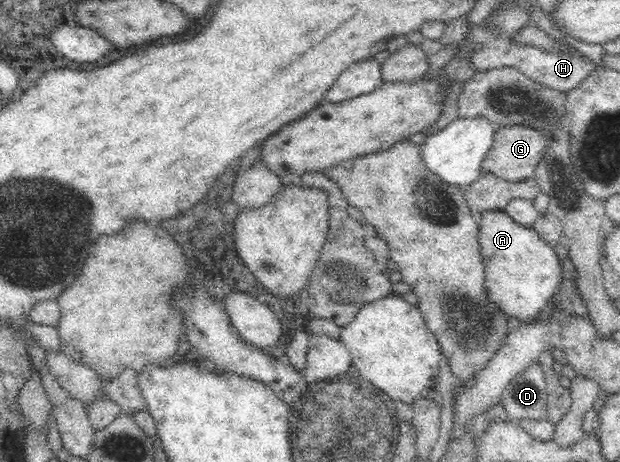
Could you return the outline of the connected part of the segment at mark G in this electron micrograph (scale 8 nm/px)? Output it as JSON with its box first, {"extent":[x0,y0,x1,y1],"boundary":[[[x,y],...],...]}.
{"extent":[482,123,559,181],"boundary":[[[525,123],[501,126],[495,133],[493,146],[483,161],[482,170],[491,172],[507,181],[521,181],[534,176],[539,164],[545,159],[545,153],[550,147],[559,142],[551,128],[537,128]]]}

